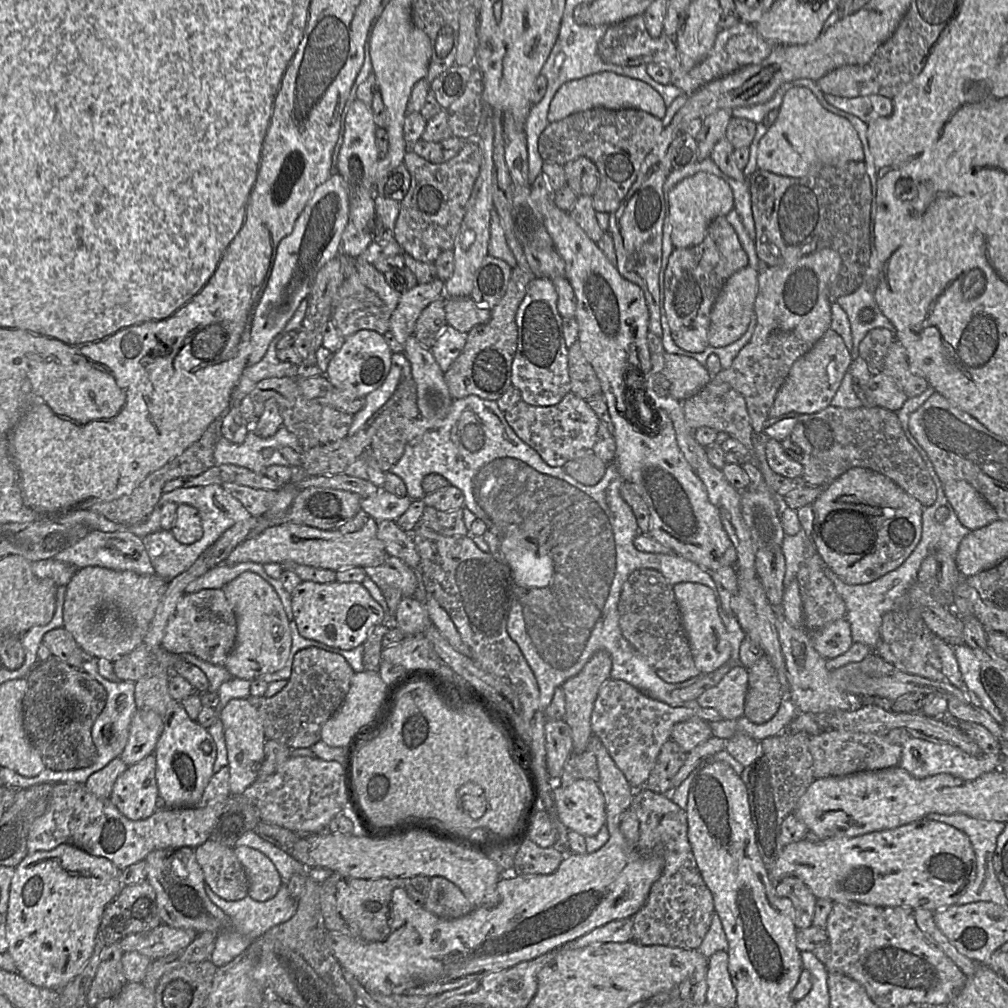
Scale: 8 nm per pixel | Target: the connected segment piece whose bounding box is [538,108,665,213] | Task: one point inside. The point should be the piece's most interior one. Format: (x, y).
(617, 141)

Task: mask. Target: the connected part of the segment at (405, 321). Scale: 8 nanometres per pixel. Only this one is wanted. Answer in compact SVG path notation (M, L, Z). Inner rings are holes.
M435 279L418 284L401 294L389 321L390 332L399 343L404 345L408 336L413 334L415 323L423 309L435 299L444 296L444 282Z

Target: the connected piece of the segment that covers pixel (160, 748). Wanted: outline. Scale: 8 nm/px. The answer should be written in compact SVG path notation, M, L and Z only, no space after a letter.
M175 703L170 714L164 716L164 729L153 755L161 807L196 807L215 773L216 747L207 729L192 720L180 703Z

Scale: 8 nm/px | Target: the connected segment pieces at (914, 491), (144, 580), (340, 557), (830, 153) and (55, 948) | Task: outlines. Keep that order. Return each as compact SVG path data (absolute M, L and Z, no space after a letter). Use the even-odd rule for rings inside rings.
M830 405L816 413L790 412L783 417L797 419L787 439L802 449L798 462L803 466L801 478L805 482L831 484L847 470L862 467L887 476L924 507L935 502L936 484L922 457L907 439L894 411L872 405L855 409Z
M98 566L80 568L63 588L63 628L74 637L89 660L113 662L143 642L167 584L157 574L142 575ZM107 606L123 613L120 617L126 626L125 630L101 618L101 612Z
M373 519L364 522L362 528L352 533L337 530L320 530L314 527L287 523L270 526L257 535L250 536L240 543L228 556L226 565L254 562L299 564L314 568L339 571L347 568L367 568L382 565L390 557L384 544L377 537L377 524Z
M791 87L782 99L777 120L767 128L757 149L757 167L777 175L804 177L823 166L864 161L858 133L845 117L826 110L805 87Z
M68 844L50 851L27 854L15 867L6 916L7 953L13 958L17 974L30 984L60 991L91 958L105 908L123 888L121 871L110 860L98 857Z

